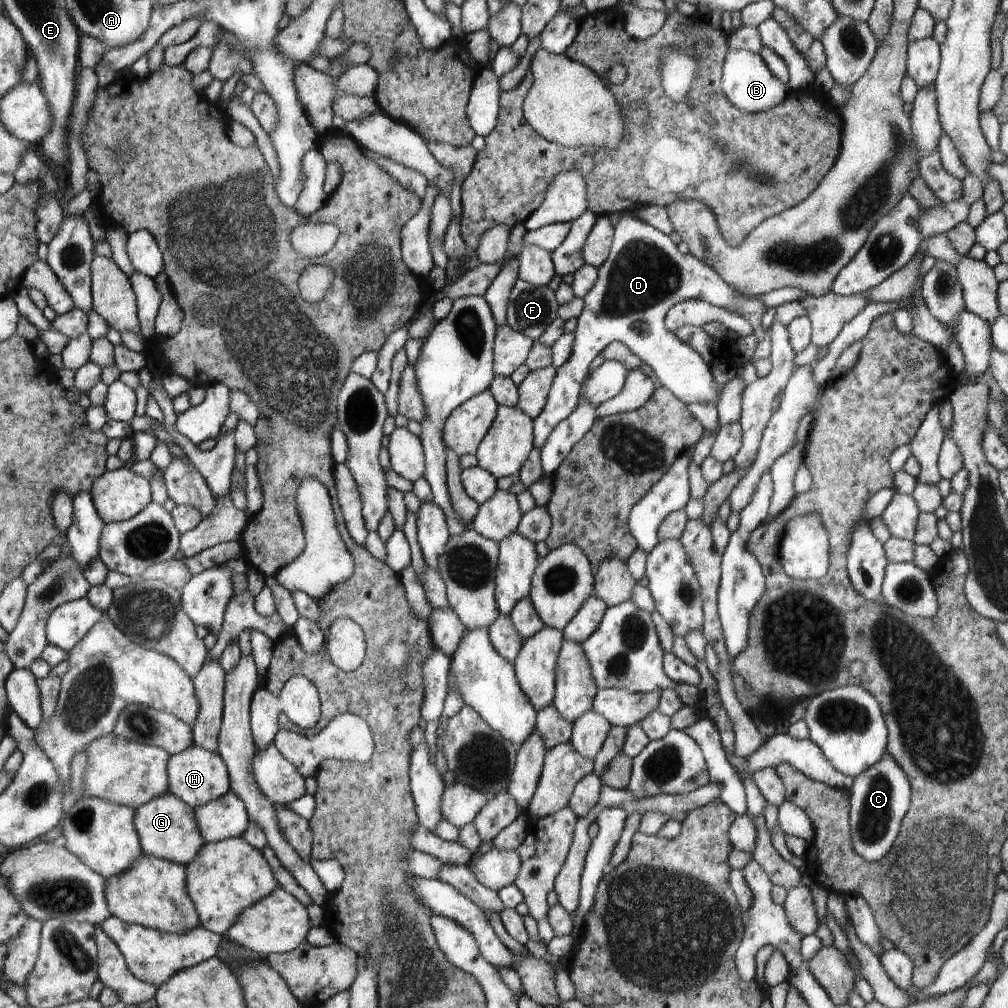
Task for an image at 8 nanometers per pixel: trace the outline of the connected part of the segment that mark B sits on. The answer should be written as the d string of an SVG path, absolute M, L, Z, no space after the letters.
M730 49L723 64L721 91L738 110L754 114L778 106L788 96L790 88L768 70L759 54Z

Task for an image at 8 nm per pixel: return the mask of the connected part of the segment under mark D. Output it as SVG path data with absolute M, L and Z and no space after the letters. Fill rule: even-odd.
M626 211L614 228L608 258L597 268L597 281L583 298L585 305L577 317L570 358L557 368L545 407L533 419L534 445L539 450L552 429L578 406L579 392L593 358L610 343L620 343L629 348L654 370L662 387L683 403L712 401L717 406L721 392L712 381L709 364L692 346L678 341L666 330L666 313L678 303L695 299L737 313L752 325L757 341L767 333L760 326L766 310L762 303L733 290L711 266L693 254L680 253L668 235Z

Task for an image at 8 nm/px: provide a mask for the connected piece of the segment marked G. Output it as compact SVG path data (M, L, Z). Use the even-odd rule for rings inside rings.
M167 792L134 810L133 825L144 853L168 859L181 865L192 862L204 842L196 826L195 812L191 806Z

